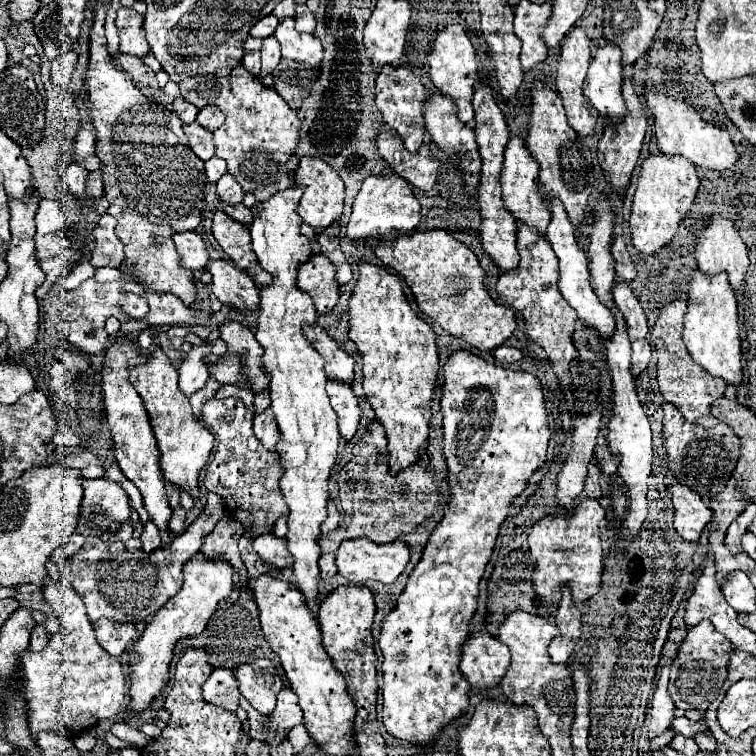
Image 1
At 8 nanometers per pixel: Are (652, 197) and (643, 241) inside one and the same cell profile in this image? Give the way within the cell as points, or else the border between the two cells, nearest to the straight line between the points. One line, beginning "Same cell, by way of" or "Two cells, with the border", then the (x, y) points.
Same cell, by way of (654, 218)

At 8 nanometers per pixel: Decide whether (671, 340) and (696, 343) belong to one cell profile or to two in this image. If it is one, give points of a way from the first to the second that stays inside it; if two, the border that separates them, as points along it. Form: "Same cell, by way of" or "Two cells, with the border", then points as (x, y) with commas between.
Two cells, with the border (688, 303), (682, 331), (684, 345), (687, 347), (688, 353), (693, 357), (693, 360), (700, 364), (702, 369), (718, 377)

